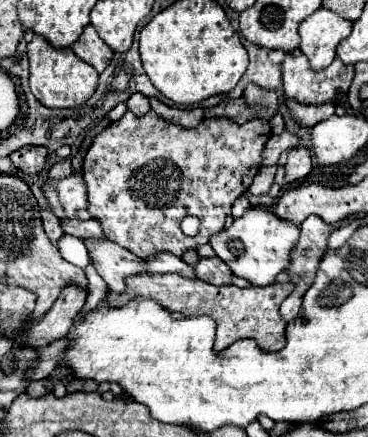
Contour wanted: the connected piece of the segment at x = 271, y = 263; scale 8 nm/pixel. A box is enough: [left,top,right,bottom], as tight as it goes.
[210,207,298,287]

